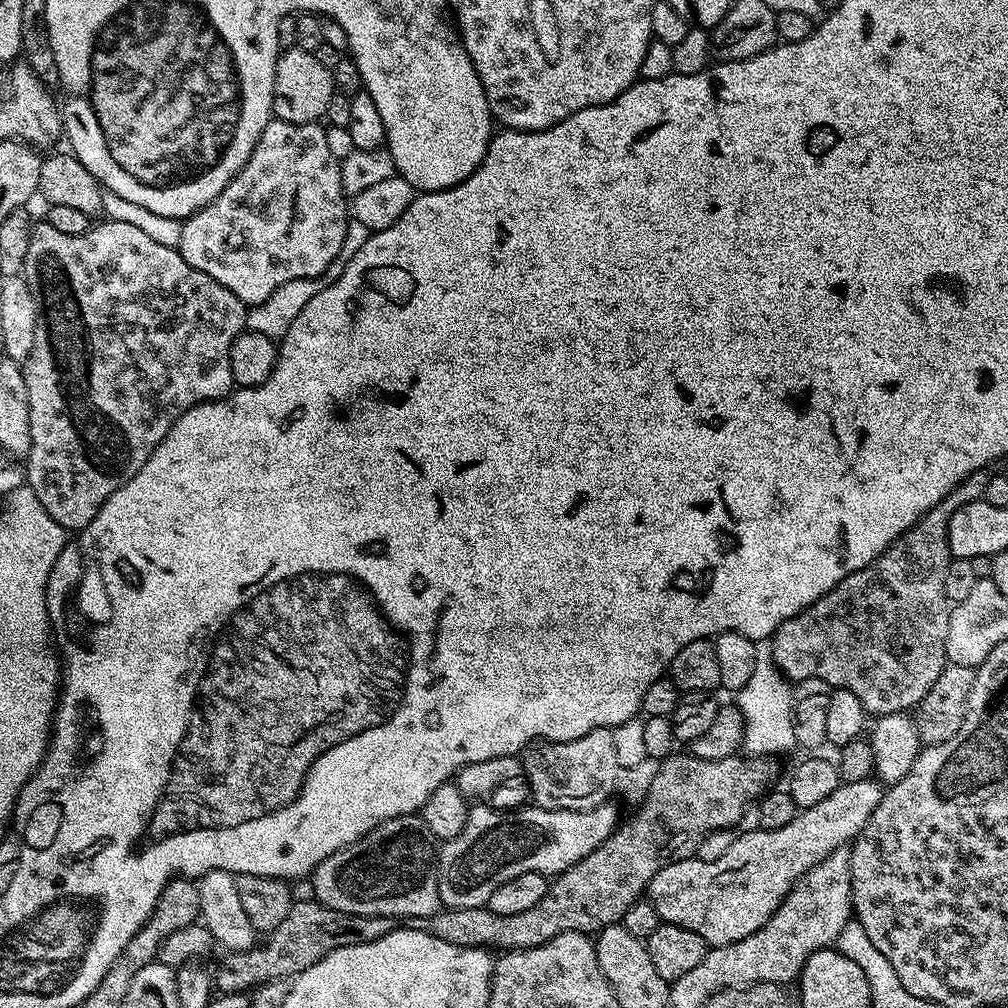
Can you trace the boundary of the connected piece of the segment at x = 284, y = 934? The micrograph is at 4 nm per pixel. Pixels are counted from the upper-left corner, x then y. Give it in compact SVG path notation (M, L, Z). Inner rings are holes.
M297 900L280 926L267 935L264 946L233 953L232 967L226 966L214 974L215 989L222 994L243 992L268 980L294 978L326 954L342 950L342 946L362 946L362 942L378 942L386 934L396 931L397 921L391 916L374 914L342 914L342 910L330 910L311 900Z

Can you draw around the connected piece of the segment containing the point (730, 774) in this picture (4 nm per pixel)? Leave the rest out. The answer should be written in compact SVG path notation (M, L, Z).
M684 750L673 754L667 760L659 761L656 773L648 784L648 793L644 796L644 805L636 812L636 817L629 824L621 823L612 837L597 852L591 852L582 862L570 866L549 883L546 898L522 914L494 914L487 906L483 908L444 908L432 916L411 917L411 927L420 932L429 932L442 942L450 942L463 948L487 948L489 950L515 950L533 948L545 944L563 932L583 932L599 934L606 926L621 923L630 910L630 906L641 899L648 884L666 866L674 862L693 859L697 855L700 843L712 832L735 829L735 824L744 816L744 811L759 801L769 791L768 783L772 780L772 763L768 758L749 758L737 754L730 758L698 758L691 751Z

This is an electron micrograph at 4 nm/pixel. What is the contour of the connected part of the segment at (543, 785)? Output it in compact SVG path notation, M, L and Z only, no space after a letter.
M595 728L590 734L582 734L582 738L574 738L570 742L538 739L527 744L522 753L524 766L523 779L528 780L528 788L532 791L535 807L550 810L590 810L605 803L608 796L616 788L616 779L622 775L614 748L614 732L611 728Z

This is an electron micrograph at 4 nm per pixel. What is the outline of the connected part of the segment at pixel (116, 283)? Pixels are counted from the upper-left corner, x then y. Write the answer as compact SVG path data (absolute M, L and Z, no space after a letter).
M105 219L104 224L89 227L86 234L62 234L54 230L46 222L33 223L30 234L30 250L26 250L23 278L30 286L34 298L38 302L38 330L34 330L34 348L30 350L28 359L23 361L26 390L30 393L30 454L26 458L28 464L27 487L34 490L38 502L66 530L79 530L94 522L94 514L154 454L158 442L166 438L166 434L174 426L174 422L186 410L195 404L205 404L207 400L223 400L233 391L232 371L230 370L230 346L234 338L245 331L246 306L222 282L214 282L210 274L202 274L202 270L194 270L182 258L179 247L171 248L154 242L145 231L130 226L127 222Z

